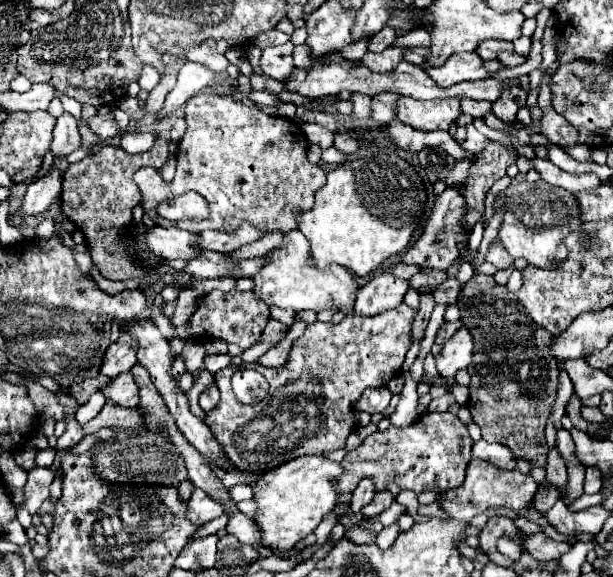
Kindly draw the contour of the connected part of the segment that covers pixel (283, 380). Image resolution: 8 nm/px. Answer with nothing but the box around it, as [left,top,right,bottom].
[204,308,414,472]

